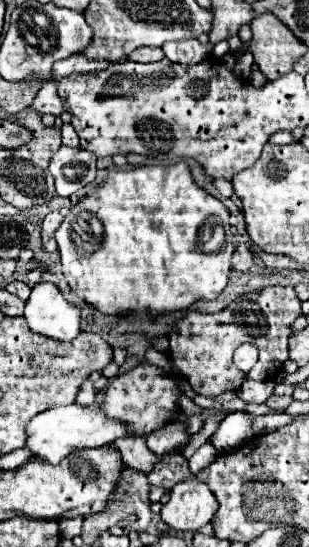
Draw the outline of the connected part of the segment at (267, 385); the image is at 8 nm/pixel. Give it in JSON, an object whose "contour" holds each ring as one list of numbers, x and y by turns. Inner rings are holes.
{"contour":[[244,381,238,389,238,397,246,403,264,403,274,391,272,381]]}

